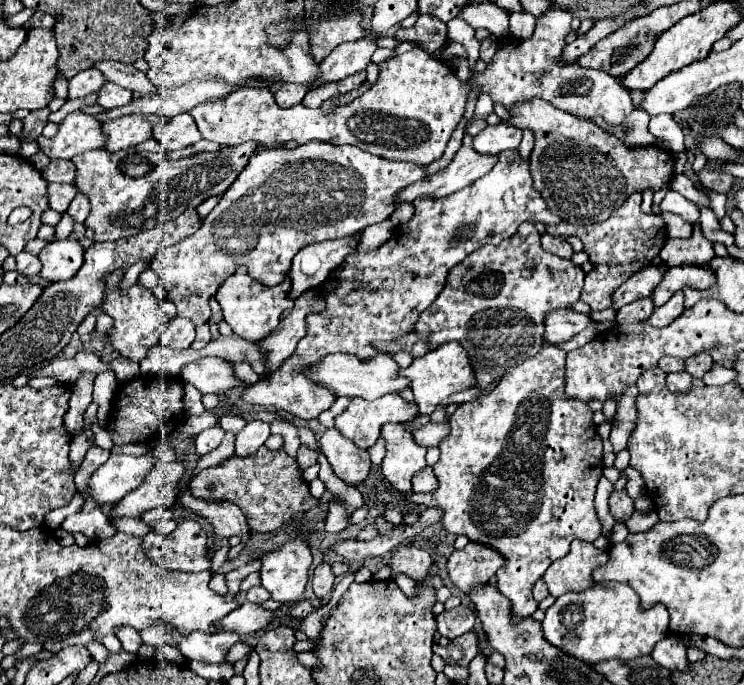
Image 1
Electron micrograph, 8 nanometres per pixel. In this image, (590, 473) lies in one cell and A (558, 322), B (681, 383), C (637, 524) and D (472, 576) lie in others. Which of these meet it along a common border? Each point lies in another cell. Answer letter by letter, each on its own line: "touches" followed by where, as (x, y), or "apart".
A: touches (553, 344)
B: apart
C: apart
D: touches (493, 549)

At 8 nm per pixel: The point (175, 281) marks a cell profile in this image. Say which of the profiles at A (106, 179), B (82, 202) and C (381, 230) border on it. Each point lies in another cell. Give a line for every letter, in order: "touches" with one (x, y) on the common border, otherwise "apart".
A: touches (241, 170)
B: apart
C: touches (375, 224)

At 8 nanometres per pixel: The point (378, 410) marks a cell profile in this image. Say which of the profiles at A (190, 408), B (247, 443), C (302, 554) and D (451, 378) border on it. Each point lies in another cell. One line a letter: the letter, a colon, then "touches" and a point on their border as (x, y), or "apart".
A: apart
B: apart
C: apart
D: touches (418, 405)

